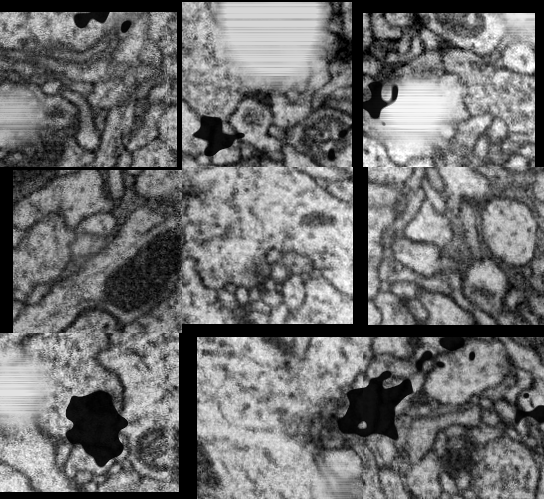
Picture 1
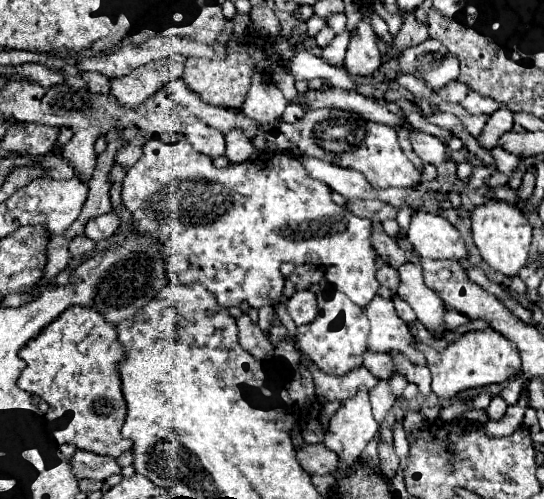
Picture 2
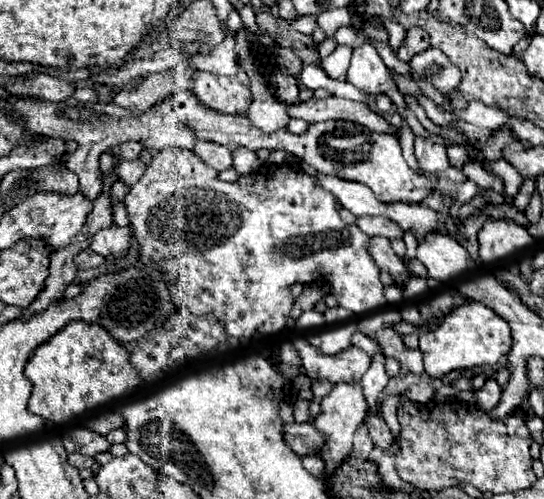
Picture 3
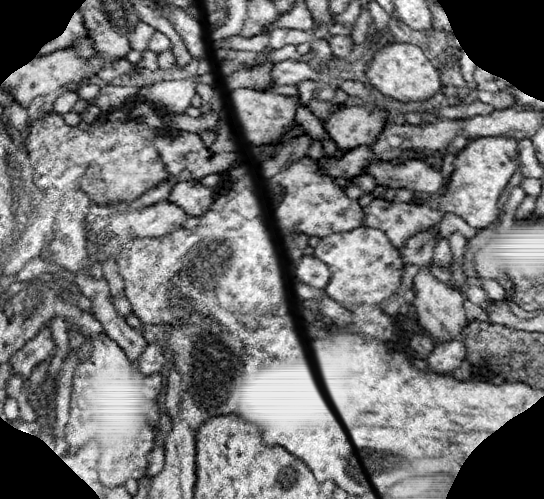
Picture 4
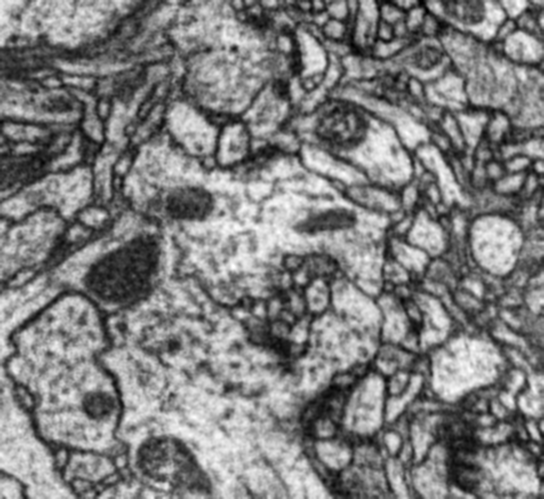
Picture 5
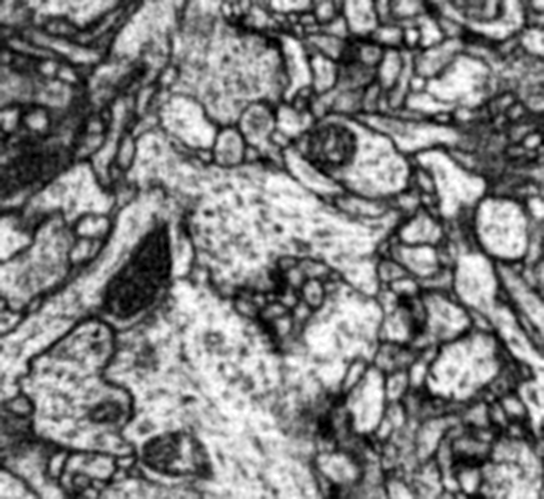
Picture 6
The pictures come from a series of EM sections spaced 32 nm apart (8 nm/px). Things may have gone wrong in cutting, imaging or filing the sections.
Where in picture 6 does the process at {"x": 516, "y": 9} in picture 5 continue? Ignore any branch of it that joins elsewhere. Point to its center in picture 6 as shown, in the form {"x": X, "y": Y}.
{"x": 540, "y": 3}

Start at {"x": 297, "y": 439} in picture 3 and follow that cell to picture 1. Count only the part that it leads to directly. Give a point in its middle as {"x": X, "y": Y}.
{"x": 345, "y": 463}

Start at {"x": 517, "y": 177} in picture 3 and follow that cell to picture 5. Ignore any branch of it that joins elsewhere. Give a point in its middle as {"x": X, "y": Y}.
{"x": 516, "y": 165}

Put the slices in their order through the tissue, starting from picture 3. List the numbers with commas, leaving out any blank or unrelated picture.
3, 2, 4, 5, 1, 6

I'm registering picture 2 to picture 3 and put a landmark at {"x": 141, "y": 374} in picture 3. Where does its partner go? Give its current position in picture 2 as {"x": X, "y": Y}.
{"x": 131, "y": 349}

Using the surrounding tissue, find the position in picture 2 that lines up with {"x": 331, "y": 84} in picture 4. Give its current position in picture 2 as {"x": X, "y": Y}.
{"x": 447, "y": 190}

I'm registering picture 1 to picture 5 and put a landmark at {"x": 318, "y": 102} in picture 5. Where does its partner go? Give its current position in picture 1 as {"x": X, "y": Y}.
{"x": 301, "y": 110}

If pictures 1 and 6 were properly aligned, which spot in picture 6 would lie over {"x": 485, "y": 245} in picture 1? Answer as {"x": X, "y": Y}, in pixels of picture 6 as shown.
{"x": 476, "y": 242}

